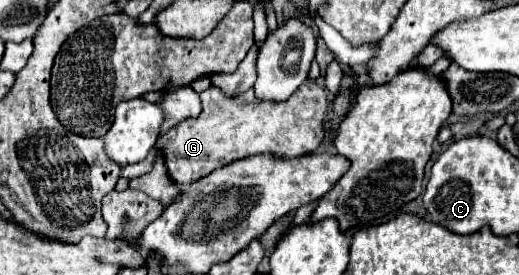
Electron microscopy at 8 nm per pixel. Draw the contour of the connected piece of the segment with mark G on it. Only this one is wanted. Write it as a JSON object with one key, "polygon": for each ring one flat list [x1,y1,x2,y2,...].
{"polygon":[[306,80,294,92,294,96,290,96,290,100,278,104,258,102,258,98,254,98,254,90,248,90,238,98,222,98,222,90,218,90,216,86,204,90,200,98,204,108,198,120,186,120,170,128,166,134,158,138,148,158,132,166,124,166,120,176,126,180,134,180,150,172,154,158,160,152,168,168,170,180,178,184,190,184,216,170,216,166,230,164,246,156,254,154,272,154,274,158,302,156,306,152,316,150,324,138,322,122,328,110,326,90,312,80]]}

